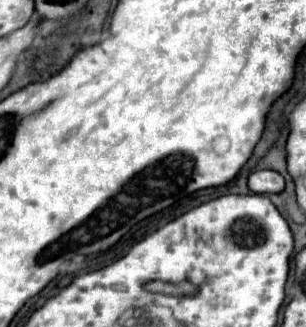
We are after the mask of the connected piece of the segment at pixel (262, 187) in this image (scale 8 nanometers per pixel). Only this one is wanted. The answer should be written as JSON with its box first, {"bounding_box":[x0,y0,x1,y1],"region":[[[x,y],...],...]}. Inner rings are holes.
{"bounding_box":[248,171,286,193],"region":[[[254,171],[248,177],[248,187],[252,193],[282,193],[286,187],[286,179],[276,171]]]}

